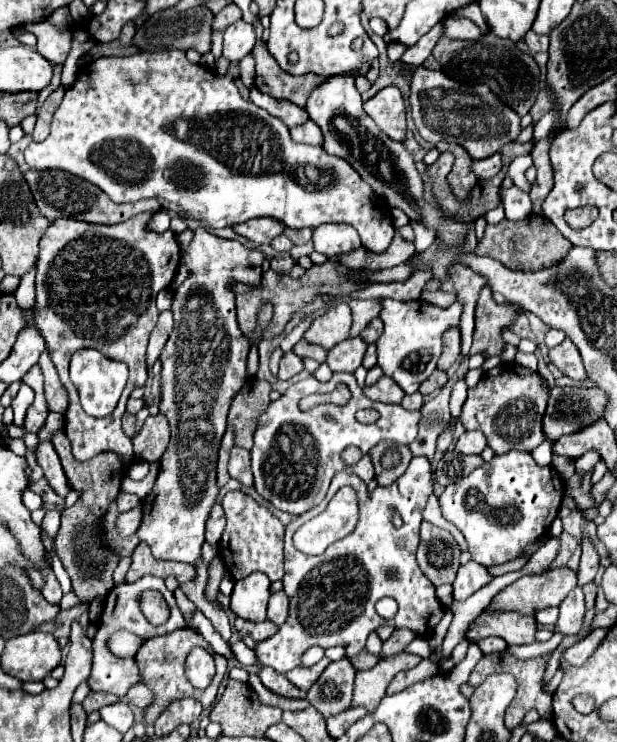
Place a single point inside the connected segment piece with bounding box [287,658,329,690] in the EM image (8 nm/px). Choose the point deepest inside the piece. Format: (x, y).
(302, 677)

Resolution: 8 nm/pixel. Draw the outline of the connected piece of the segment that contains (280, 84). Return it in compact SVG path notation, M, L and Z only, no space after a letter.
M261 32L257 34L253 58L255 58L255 70L257 70L255 88L271 94L273 98L289 100L303 108L305 108L309 92L323 80L323 76L317 76L317 74L305 74L305 76L285 74L285 70L279 68L277 60L269 56L269 50L265 40L261 38Z

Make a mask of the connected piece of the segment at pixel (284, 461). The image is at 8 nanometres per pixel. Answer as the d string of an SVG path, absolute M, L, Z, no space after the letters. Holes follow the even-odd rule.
M335 372L329 382L319 382L313 376L301 380L263 412L255 430L255 444L251 450L251 468L255 476L255 490L271 502L275 508L289 514L303 514L317 506L327 494L327 466L343 466L341 452L347 446L357 446L365 456L355 466L345 466L345 472L357 474L365 484L373 480L373 462L369 450L383 440L409 444L415 440L421 422L421 410L405 410L401 404L373 402L363 396L355 374ZM339 382L345 382L351 390L351 400L345 406L319 404L307 412L299 410L299 400L313 392L333 392ZM361 408L375 408L381 416L375 424L359 424L355 412Z

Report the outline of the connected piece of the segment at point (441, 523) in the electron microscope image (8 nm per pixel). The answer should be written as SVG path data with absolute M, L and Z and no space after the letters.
M429 496L429 500L427 500L427 506L425 506L425 510L423 510L423 520L427 520L427 522L431 522L431 524L435 524L435 526L439 526L439 528L445 528L445 530L449 530L453 536L455 536L455 540L457 540L457 544L461 546L461 550L465 550L467 548L467 542L465 542L465 538L463 538L463 534L451 524L451 522L447 522L443 516L441 516L441 510L439 510L439 500L437 500L437 496Z

